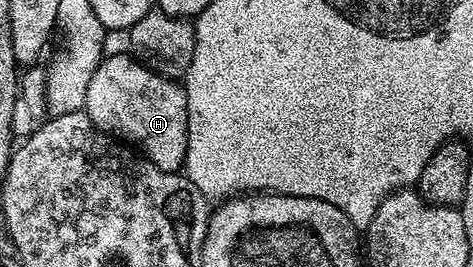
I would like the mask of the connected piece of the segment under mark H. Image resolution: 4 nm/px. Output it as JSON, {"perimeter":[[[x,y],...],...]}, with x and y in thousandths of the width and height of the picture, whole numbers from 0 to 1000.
{"perimeter":[[[262,195],[239,217],[222,213],[199,285],[190,285],[190,333],[182,341],[175,423],[186,431],[186,446],[216,498],[233,502],[281,551],[296,547],[288,551],[294,573],[334,629],[368,652],[387,625],[397,551],[397,393],[389,326],[378,303],[347,292],[321,262],[311,262],[298,232]]]}

